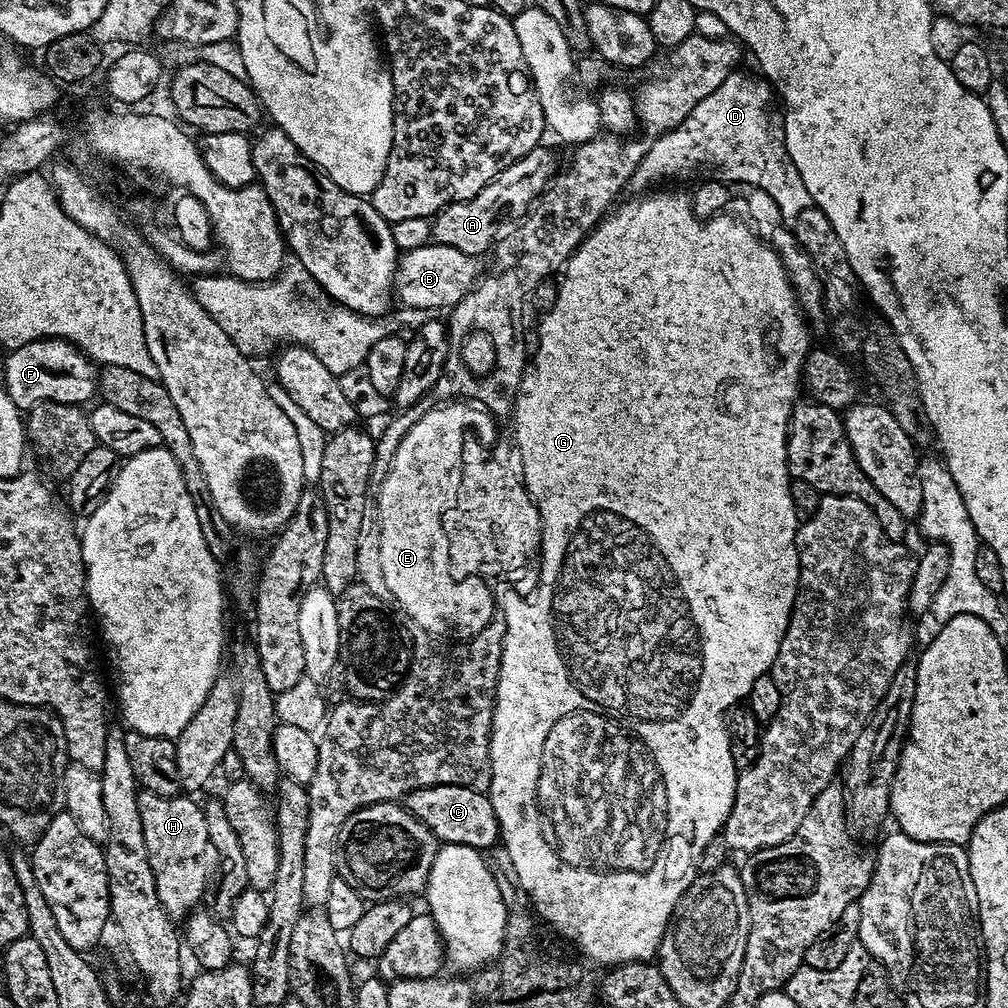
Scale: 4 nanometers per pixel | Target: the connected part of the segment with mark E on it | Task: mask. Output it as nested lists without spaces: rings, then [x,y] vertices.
[[[440,402],[432,407],[426,414],[422,414],[422,418],[418,418],[418,422],[414,422],[414,426],[410,426],[410,430],[402,438],[402,442],[398,442],[398,450],[394,454],[394,458],[388,467],[388,473],[379,481],[380,493],[376,496],[376,516],[378,527],[381,530],[381,550],[380,550],[380,565],[382,566],[382,578],[388,587],[387,595],[391,597],[402,611],[411,618],[415,627],[429,632],[436,638],[474,638],[483,630],[493,618],[494,609],[492,609],[492,592],[487,583],[481,580],[479,576],[468,576],[464,580],[455,580],[455,578],[448,572],[448,550],[444,538],[444,526],[442,523],[442,508],[439,508],[436,503],[440,500],[440,475],[443,474],[447,468],[453,470],[461,467],[461,460],[463,458],[463,450],[466,447],[466,440],[464,435],[471,430],[475,424],[484,424],[490,420],[489,413],[483,407],[477,406],[472,402]]]

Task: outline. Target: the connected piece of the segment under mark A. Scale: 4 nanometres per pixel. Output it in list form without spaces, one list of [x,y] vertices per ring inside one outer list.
[[[537,146],[510,166],[506,166],[506,170],[499,172],[481,192],[474,194],[474,198],[457,204],[447,204],[431,221],[431,239],[437,244],[454,246],[462,250],[462,254],[483,257],[484,251],[485,255],[505,232],[528,213],[532,201],[539,198],[556,175],[556,156],[544,147]]]

